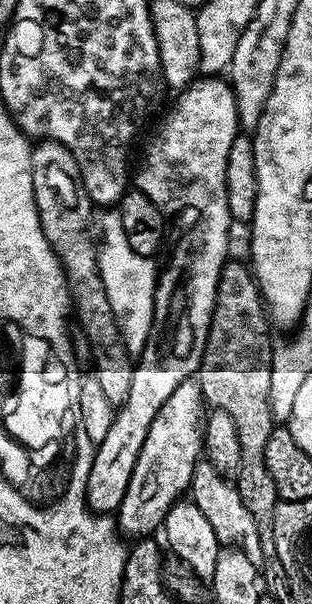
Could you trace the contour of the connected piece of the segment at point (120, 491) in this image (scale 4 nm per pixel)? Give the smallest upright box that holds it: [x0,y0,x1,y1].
[86,78,238,514]

